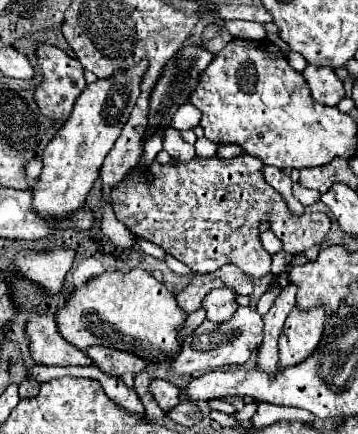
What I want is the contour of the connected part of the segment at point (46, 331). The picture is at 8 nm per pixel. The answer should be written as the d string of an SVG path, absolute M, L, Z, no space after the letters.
M35 314L27 324L31 354L43 366L91 366L91 358L83 350L75 350L57 328L53 316Z

